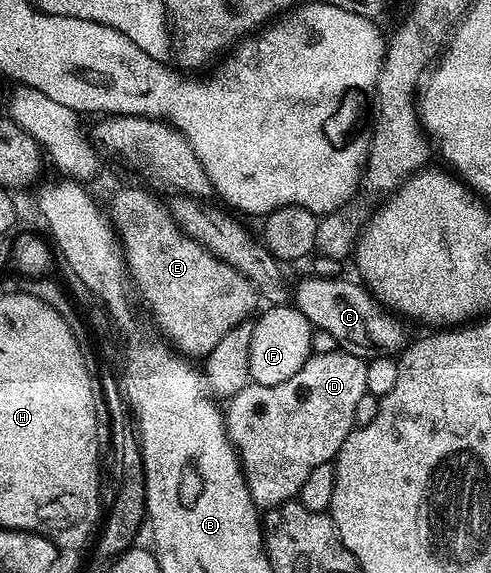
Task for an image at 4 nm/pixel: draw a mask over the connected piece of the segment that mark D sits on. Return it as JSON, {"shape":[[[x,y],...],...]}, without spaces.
{"shape":[[[342,351],[317,353],[303,364],[293,379],[285,379],[285,383],[276,385],[249,384],[226,402],[227,438],[239,456],[249,495],[260,510],[276,509],[286,501],[296,500],[305,478],[317,467],[334,462],[341,451],[341,443],[345,443],[352,429],[356,428],[357,402],[368,392],[365,387],[366,366],[364,358]]]}

